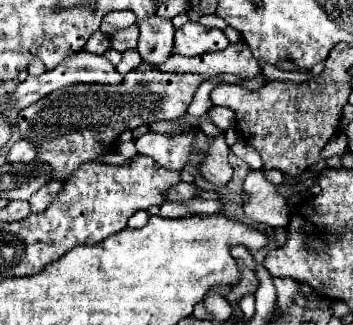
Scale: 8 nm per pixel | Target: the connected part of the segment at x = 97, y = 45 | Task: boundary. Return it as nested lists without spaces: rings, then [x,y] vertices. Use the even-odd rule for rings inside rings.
[[[98,30],[96,34],[92,34],[92,38],[90,38],[90,42],[84,46],[84,50],[88,50],[88,52],[98,52],[98,54],[104,54],[106,50],[110,50],[110,40]]]

